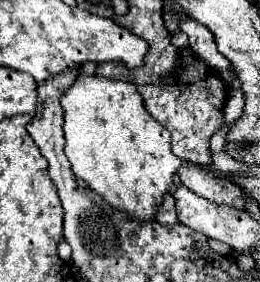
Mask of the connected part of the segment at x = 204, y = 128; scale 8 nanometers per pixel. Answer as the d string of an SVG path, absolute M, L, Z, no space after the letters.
M183 31L173 33L171 43L177 47L179 53L177 71L171 77L161 77L159 85L141 85L137 87L137 91L141 93L145 109L151 113L151 117L171 131L173 153L189 163L211 167L213 161L209 157L207 141L224 123L223 107L227 99L227 83L217 69L211 69L203 59L199 59L199 55L189 49L187 35Z

